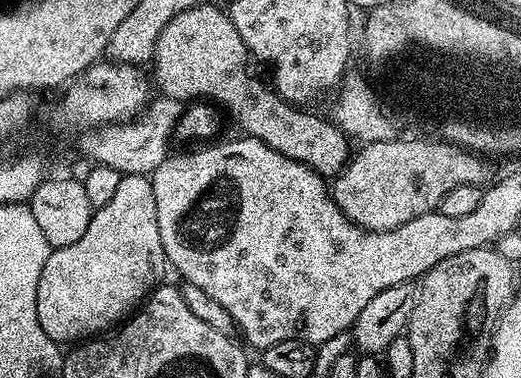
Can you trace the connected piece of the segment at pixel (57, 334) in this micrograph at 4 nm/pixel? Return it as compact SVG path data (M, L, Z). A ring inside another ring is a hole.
M125 175L120 187L113 192L113 198L109 200L109 205L101 205L94 208L89 229L85 229L85 237L80 237L78 241L73 241L73 245L54 248L45 263L45 269L41 269L41 281L37 285L37 317L41 321L41 329L50 337L56 345L74 345L80 341L86 341L92 337L102 336L110 332L116 325L122 324L146 300L147 296L160 286L163 274L169 271L167 254L161 243L161 228L157 225L157 197L153 197L153 185L146 175Z

